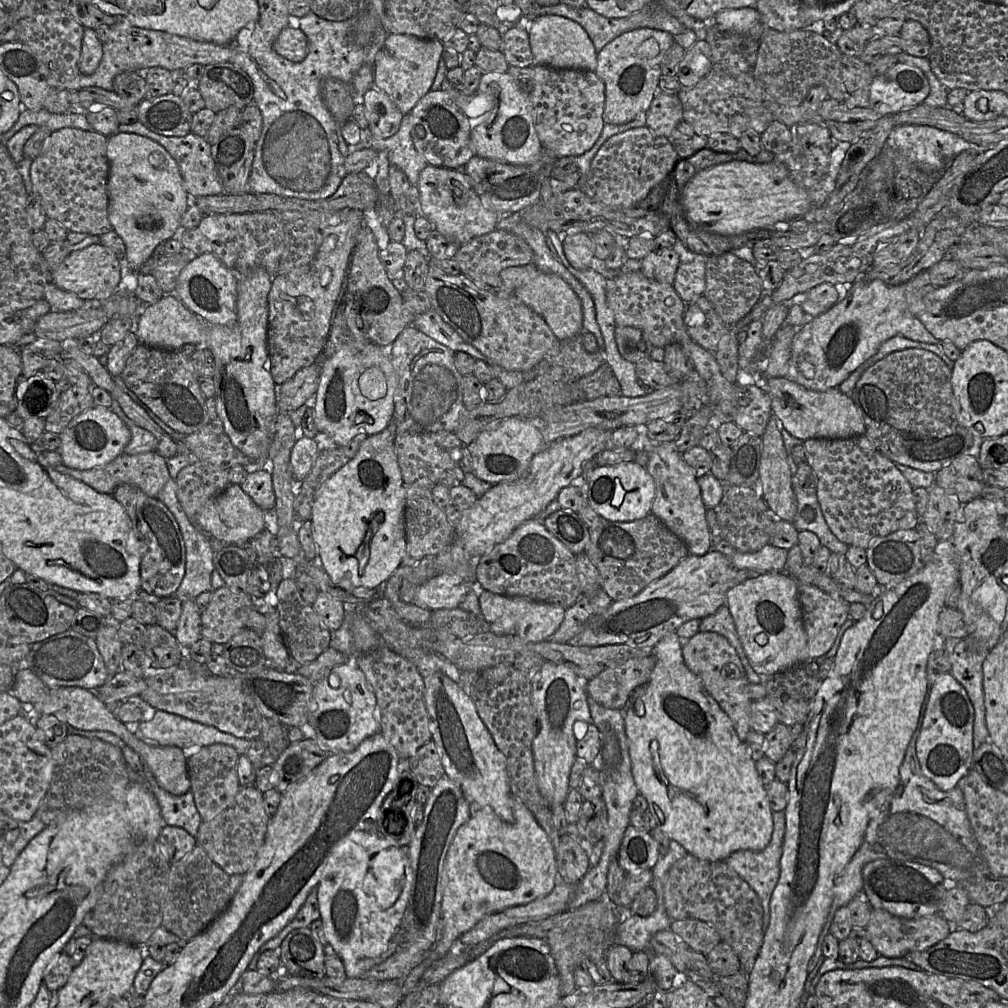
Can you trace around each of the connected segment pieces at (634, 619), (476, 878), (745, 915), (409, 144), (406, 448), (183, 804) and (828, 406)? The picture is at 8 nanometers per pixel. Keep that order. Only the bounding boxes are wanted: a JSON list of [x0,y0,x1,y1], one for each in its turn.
[[568,549,736,650],[400,795,558,997],[664,853,763,973],[348,113,428,185],[395,431,462,488],[142,764,202,837],[759,372,865,441]]

